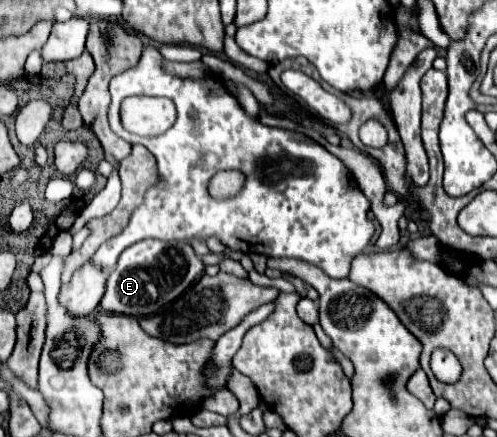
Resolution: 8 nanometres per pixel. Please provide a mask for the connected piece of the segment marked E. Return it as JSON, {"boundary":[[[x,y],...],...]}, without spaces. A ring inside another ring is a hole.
{"boundary":[[[145,239],[133,243],[121,253],[115,269],[111,271],[99,309],[105,313],[121,313],[131,317],[155,315],[163,305],[179,297],[203,273],[203,269],[201,259],[185,241]]]}

